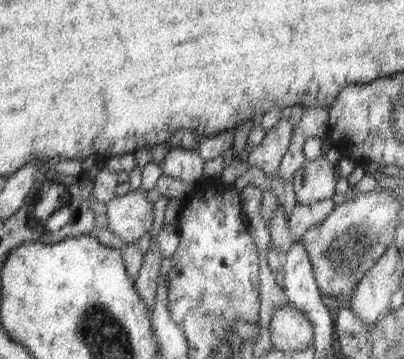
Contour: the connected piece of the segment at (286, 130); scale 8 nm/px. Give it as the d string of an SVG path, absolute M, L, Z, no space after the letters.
M282 108L283 114L275 126L268 132L261 143L252 151L243 154L243 159L250 166L256 166L272 179L280 177L280 165L292 142L293 125L289 123L287 108Z

